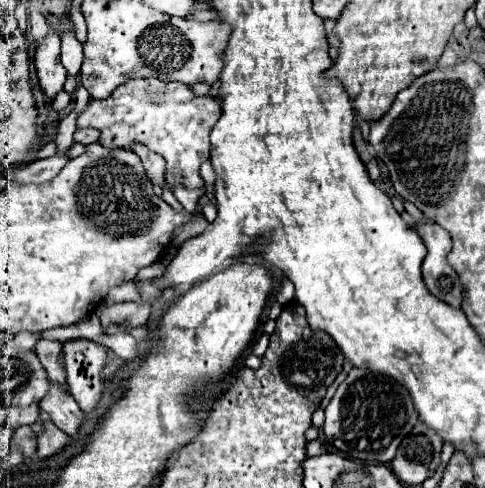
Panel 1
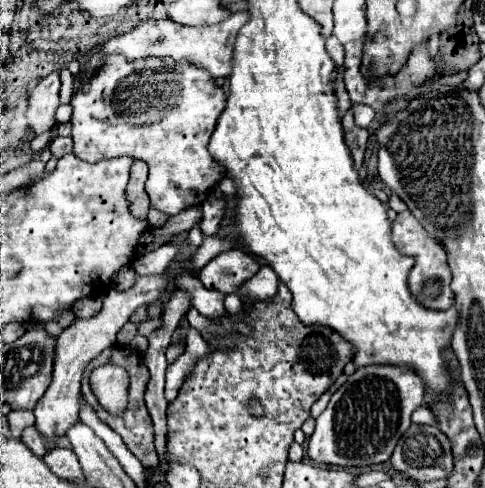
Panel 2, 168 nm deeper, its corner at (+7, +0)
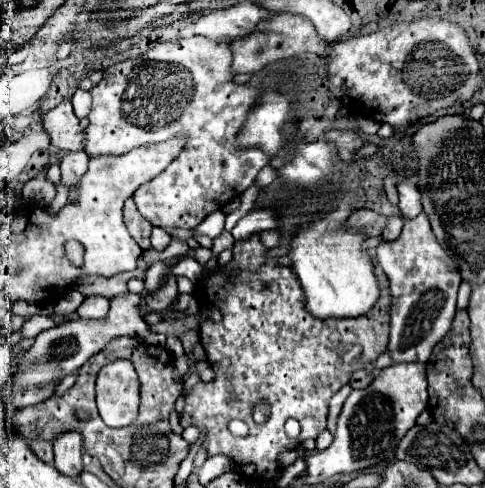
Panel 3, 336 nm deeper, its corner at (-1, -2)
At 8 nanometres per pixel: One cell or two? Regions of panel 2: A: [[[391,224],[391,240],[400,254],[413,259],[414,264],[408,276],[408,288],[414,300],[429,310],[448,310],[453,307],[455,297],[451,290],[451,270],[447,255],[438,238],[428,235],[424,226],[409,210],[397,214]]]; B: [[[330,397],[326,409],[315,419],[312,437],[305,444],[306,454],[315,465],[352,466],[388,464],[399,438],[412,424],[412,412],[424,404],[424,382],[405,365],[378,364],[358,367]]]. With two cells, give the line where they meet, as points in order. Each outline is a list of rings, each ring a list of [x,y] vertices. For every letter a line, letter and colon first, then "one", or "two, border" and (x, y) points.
A: one
B: one

